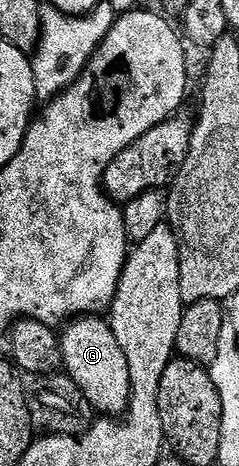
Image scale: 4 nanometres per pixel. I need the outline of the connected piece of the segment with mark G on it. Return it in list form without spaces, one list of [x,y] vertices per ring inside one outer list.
[[[84,315],[74,318],[67,327],[61,333],[63,364],[89,403],[103,415],[121,415],[130,410],[131,359],[121,349],[121,343],[117,343],[110,320],[99,315]]]

